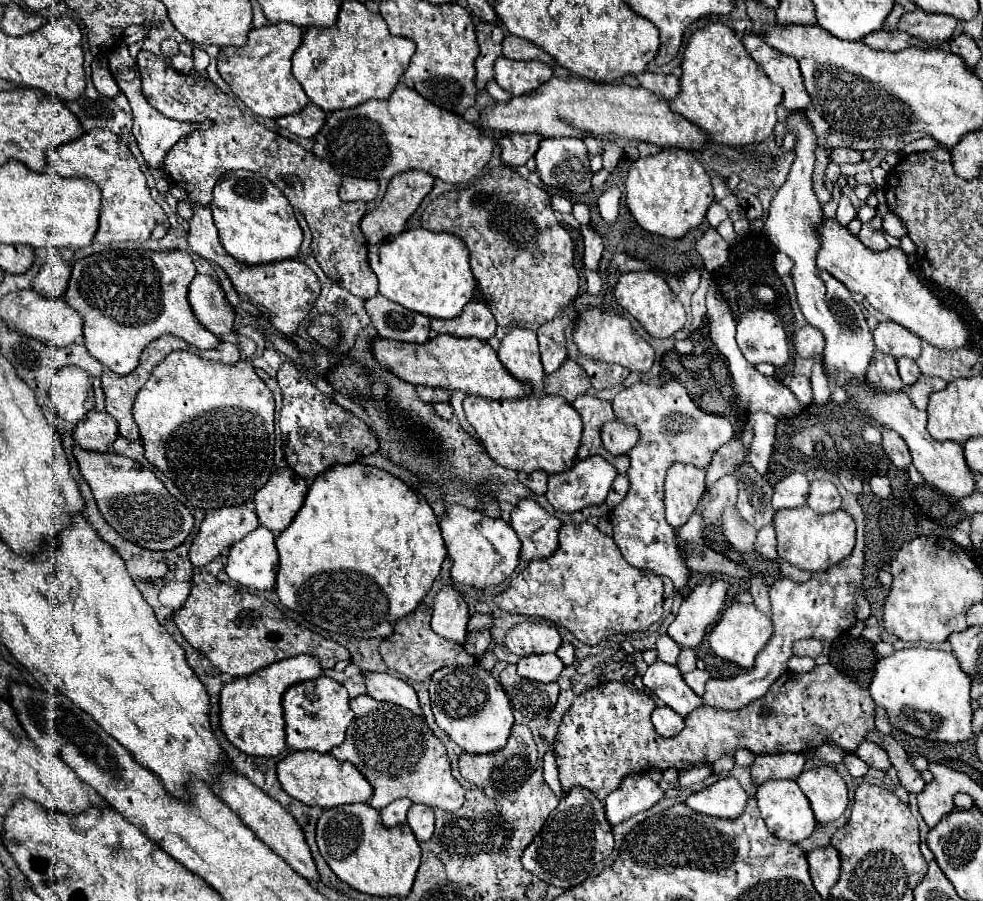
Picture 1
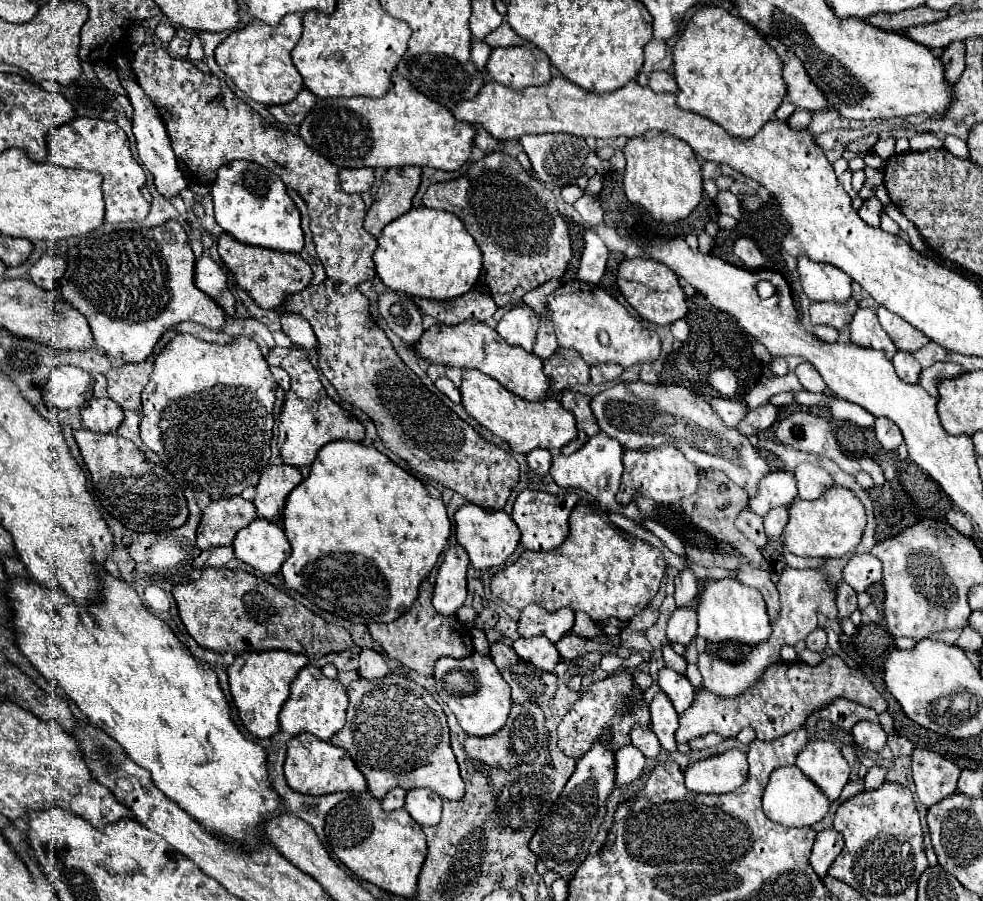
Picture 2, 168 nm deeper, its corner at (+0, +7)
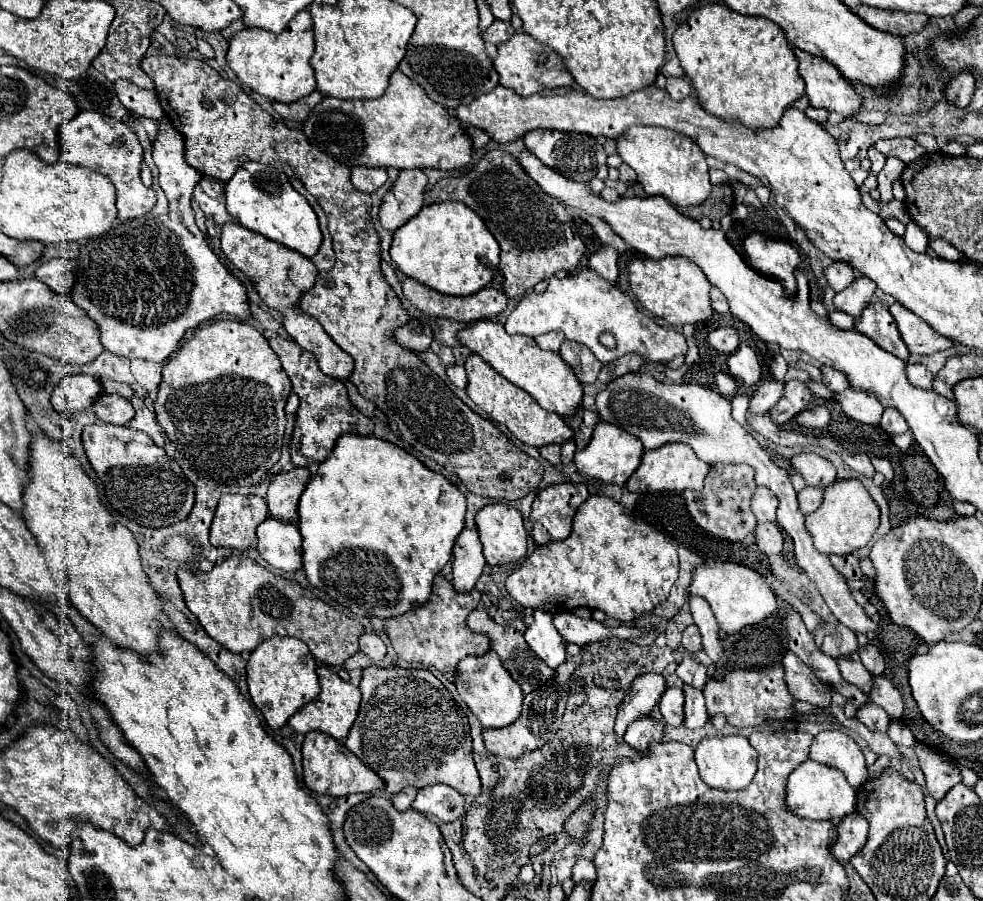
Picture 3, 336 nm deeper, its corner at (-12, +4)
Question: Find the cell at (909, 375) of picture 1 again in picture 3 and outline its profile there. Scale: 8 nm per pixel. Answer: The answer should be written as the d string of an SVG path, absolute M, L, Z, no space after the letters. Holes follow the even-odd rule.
M908 363L906 365L906 373L908 373L908 381L912 385L922 387L922 389L932 389L934 375L926 369L926 365L922 365L922 363Z

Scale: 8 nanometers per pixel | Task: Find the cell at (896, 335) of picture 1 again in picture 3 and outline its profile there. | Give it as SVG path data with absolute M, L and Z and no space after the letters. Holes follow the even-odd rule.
M898 303L890 307L890 313L910 353L932 355L936 351L944 351L954 345L950 339L938 335L934 329L930 329L930 325L926 325L926 321L922 321L920 317L914 317L914 313L910 313L908 309L902 309Z

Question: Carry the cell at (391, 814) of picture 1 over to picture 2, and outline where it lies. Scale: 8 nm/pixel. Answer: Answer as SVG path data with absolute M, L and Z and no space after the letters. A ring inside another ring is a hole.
M392 788L384 798L382 798L382 808L386 812L398 810L404 806L404 798L406 798L406 790L404 788Z

